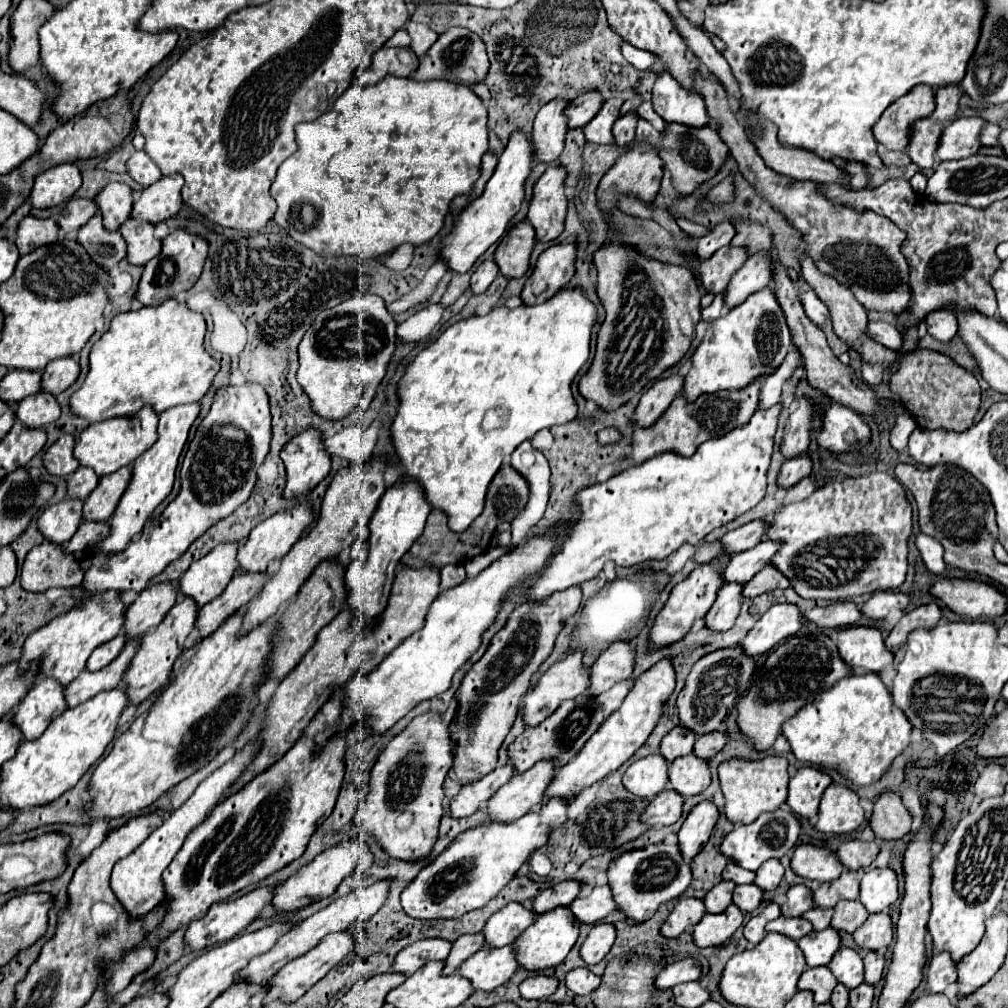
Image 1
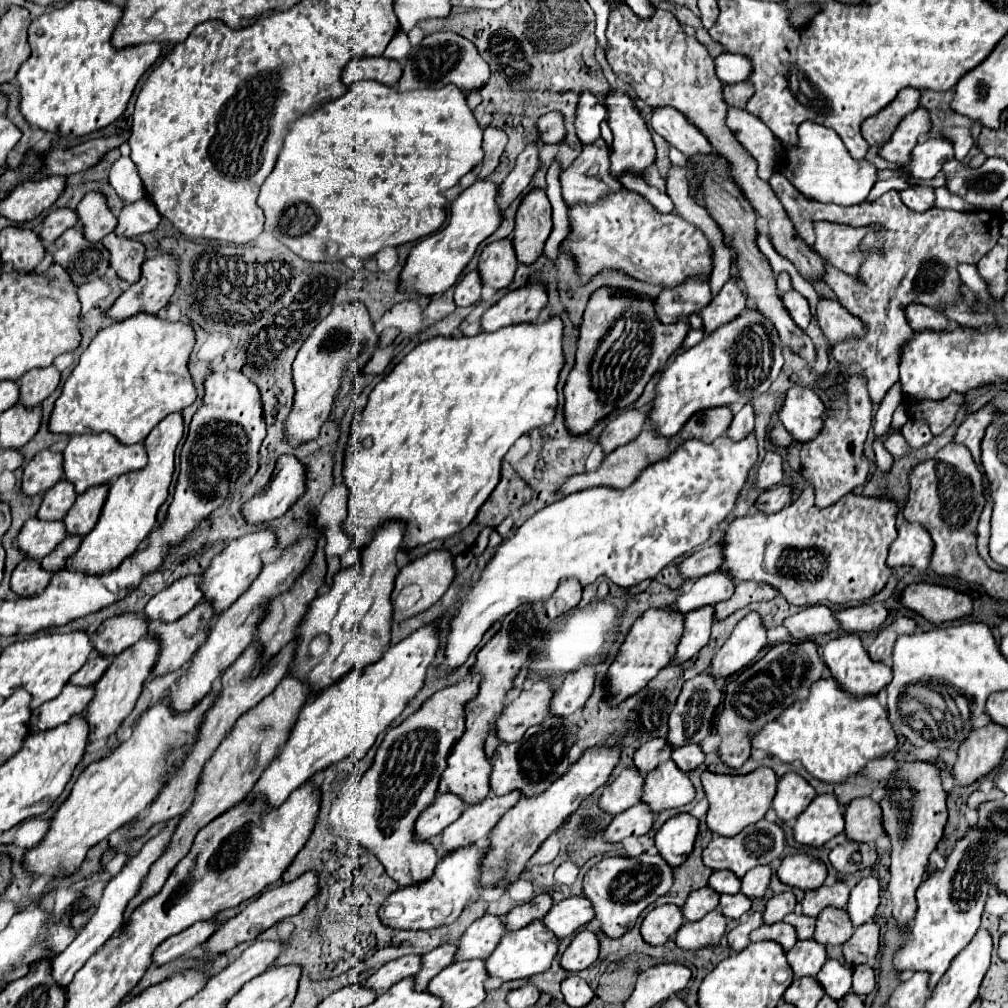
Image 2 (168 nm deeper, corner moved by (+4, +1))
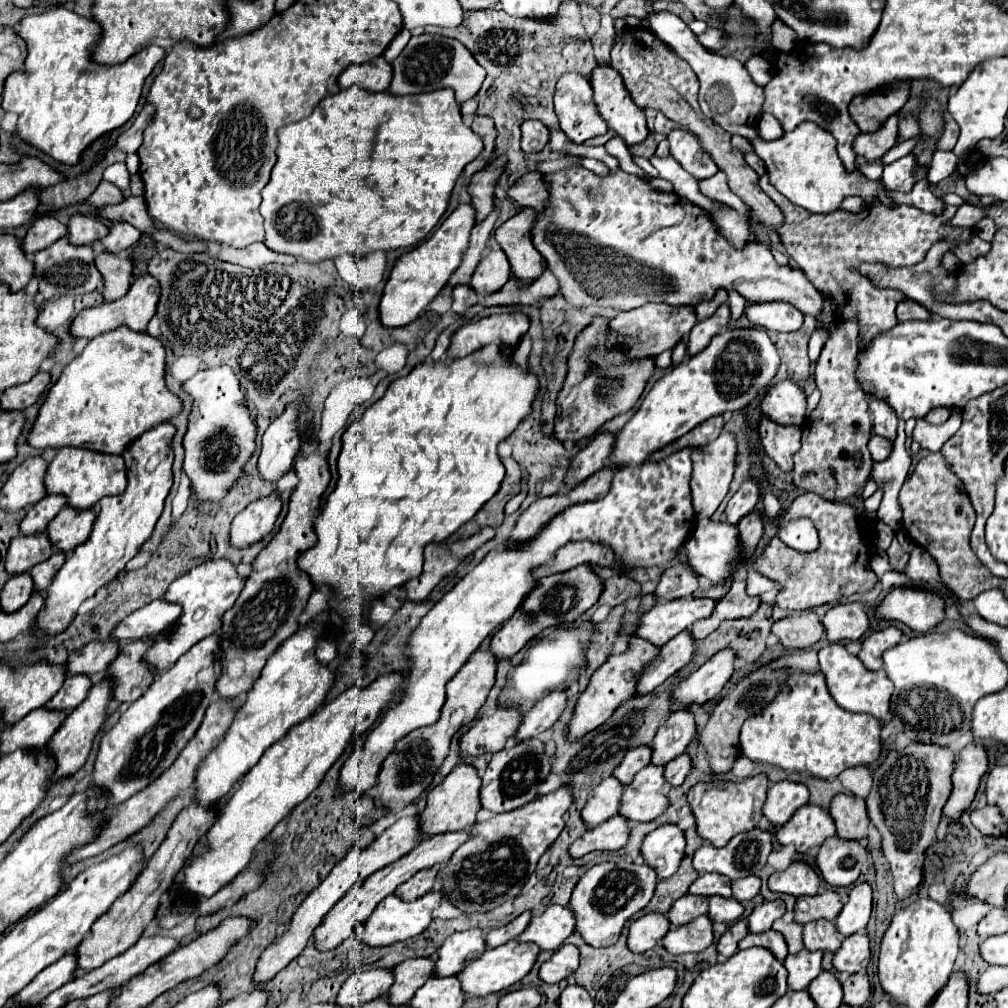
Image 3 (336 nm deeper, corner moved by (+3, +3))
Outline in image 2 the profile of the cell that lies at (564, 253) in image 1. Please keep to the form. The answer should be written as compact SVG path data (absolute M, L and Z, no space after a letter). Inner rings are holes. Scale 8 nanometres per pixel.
M540 282L528 284L514 292L508 292L492 308L488 308L484 312L480 330L494 332L498 328L512 326L512 324L534 322L538 318L540 310L546 306L546 302L548 302L548 296Z

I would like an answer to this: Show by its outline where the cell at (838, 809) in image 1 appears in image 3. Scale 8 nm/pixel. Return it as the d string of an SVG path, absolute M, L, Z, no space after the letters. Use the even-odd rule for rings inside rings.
M815 804L801 806L775 834L777 842L793 844L799 852L817 850L831 836L835 836L835 820L827 808Z

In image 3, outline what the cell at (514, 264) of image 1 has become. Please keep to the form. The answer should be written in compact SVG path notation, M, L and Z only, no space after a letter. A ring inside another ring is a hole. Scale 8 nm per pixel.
M489 250L485 258L481 258L473 278L471 278L471 288L479 296L489 296L497 292L507 280L511 278L511 268L509 260L503 250Z

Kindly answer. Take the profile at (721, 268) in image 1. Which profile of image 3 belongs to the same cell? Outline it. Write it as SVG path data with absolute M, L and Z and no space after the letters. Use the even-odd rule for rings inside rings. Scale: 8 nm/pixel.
M645 304L627 312L617 314L611 320L611 342L623 342L627 344L631 356L639 358L639 356L657 356L663 350L673 348L679 340L687 338L691 328L697 324L697 316L695 316L695 306L669 306L669 304Z

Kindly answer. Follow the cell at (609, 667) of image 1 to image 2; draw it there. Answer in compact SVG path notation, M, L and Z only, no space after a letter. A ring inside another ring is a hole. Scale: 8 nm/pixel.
M582 666L580 670L568 674L562 686L554 692L550 700L550 716L566 718L574 714L590 698L594 690L594 672L592 666Z

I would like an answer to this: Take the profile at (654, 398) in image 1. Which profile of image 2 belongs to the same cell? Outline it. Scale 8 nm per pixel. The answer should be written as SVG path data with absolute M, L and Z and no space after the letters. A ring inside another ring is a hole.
M626 410L606 424L602 434L598 436L598 444L602 446L604 454L610 454L618 446L634 440L644 428L644 424L646 424L646 412Z

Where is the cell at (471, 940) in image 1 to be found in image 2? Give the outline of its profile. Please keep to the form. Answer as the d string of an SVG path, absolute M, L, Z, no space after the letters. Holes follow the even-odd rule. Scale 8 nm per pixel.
M444 944L444 946L434 948L432 952L424 954L424 956L422 956L422 966L420 966L418 974L414 976L414 990L418 990L418 992L426 990L428 982L430 982L438 972L442 972L446 966L452 964L454 954L456 954L456 946L454 946L454 944Z

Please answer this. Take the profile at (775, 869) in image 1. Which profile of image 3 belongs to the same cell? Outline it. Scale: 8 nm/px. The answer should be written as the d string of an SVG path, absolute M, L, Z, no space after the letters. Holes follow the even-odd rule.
M755 874L745 876L743 880L733 882L733 898L741 900L741 902L747 902L753 896L759 894L759 888L761 888L761 878L759 876L755 876Z

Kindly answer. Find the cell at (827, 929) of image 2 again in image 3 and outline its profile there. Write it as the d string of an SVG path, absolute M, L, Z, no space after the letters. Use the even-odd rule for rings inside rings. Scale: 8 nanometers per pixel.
M815 920L807 922L803 930L803 942L807 950L831 950L835 952L841 946L843 936L839 934L833 920Z

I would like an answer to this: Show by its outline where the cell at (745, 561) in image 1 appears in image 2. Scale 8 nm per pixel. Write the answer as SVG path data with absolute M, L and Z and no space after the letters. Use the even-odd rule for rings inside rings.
M722 572L702 576L694 582L690 592L678 596L678 600L670 606L670 610L688 614L692 610L698 610L698 608L704 608L710 604L718 604L718 602L730 598L730 594L734 592L734 586L736 584Z

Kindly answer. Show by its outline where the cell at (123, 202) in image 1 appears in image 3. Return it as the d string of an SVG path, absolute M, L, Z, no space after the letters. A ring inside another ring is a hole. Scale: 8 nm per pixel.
M75 214L69 220L69 240L73 244L93 244L109 234L107 224L87 214Z

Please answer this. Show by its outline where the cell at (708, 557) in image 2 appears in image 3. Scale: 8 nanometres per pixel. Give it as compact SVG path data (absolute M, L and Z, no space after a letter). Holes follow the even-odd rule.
M679 562L675 566L669 566L663 572L663 576L655 588L655 594L657 594L657 598L675 600L675 598L683 598L683 596L693 596L697 586L699 586L699 574L695 574L695 570L689 564Z

